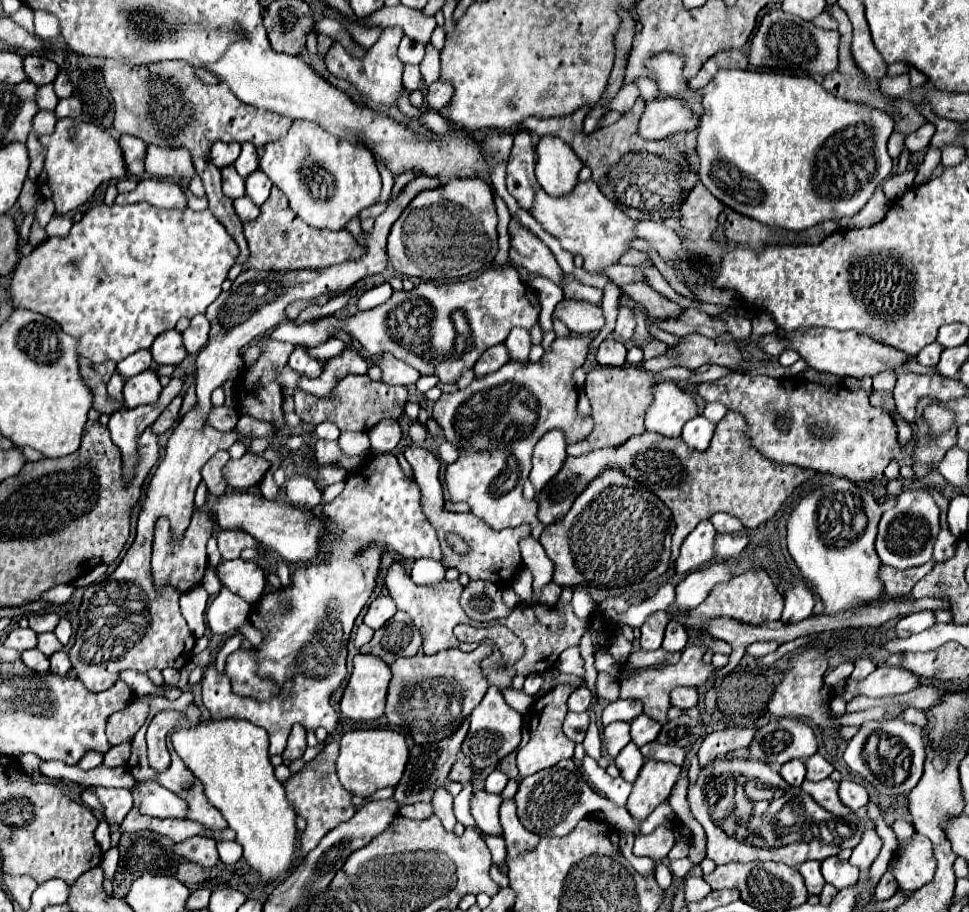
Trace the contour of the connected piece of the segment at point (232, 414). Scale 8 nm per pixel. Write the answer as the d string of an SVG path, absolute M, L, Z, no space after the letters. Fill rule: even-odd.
M211 407L209 415L207 415L207 423L217 429L217 431L233 431L237 425L239 413L231 407Z

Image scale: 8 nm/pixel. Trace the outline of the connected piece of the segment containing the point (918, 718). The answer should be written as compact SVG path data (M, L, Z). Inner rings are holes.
M907 709L901 717L903 717L903 721L909 721L911 725L917 725L917 727L925 725L925 711L921 711L921 709Z

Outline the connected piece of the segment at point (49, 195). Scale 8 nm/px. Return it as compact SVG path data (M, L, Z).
M59 119L55 133L41 136L40 141L47 149L47 161L43 173L37 179L39 193L45 199L51 199L57 207L57 213L61 215L87 203L103 181L119 181L127 175L119 143L103 127L93 123Z

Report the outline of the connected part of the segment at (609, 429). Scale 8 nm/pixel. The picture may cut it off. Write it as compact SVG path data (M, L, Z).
M603 367L587 373L585 381L585 395L593 409L593 431L581 441L567 447L567 455L577 455L581 449L605 449L605 447L619 447L627 439L645 433L643 415L653 399L651 387L655 385L653 373L643 369L621 369L621 367Z

